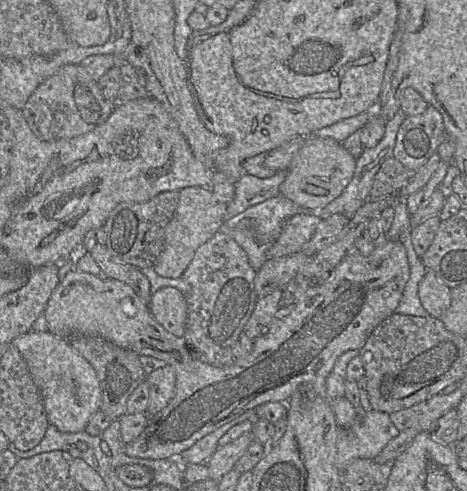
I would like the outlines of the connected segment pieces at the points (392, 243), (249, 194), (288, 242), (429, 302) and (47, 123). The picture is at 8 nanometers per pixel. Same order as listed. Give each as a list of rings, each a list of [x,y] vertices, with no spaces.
[[[385,240],[367,256],[346,255],[328,280],[309,288],[288,315],[274,317],[268,331],[254,340],[251,352],[228,367],[215,367],[196,359],[185,339],[167,331],[153,317],[148,303],[129,285],[105,276],[70,271],[53,290],[43,317],[48,331],[60,337],[68,339],[74,334],[100,337],[123,349],[131,350],[140,357],[152,356],[163,360],[174,369],[176,390],[173,398],[161,412],[150,417],[143,432],[124,447],[128,456],[159,460],[176,458],[198,440],[249,409],[268,402],[285,403],[301,385],[310,385],[319,396],[332,403],[327,396],[326,379],[334,364],[347,351],[360,350],[373,330],[396,312],[409,278],[410,265],[402,240]]]
[[[287,170],[277,171],[274,176],[258,178],[245,174],[235,184],[232,202],[228,205],[224,221],[240,214],[251,206],[280,195],[280,185],[287,176]]]
[[[314,215],[292,216],[284,223],[280,236],[269,250],[269,257],[280,258],[299,253],[321,223],[322,219]]]
[[[427,271],[419,284],[418,296],[424,309],[434,318],[441,318],[451,302],[451,288],[433,271]]]
[[[67,64],[38,86],[21,112],[38,138],[54,141],[93,131],[109,118],[115,108],[116,103],[102,95],[97,82],[80,64]]]

